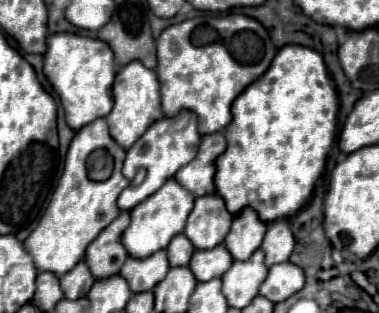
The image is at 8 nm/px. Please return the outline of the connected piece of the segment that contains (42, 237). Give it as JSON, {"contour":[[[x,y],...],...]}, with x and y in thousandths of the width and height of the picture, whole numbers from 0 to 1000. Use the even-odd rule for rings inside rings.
{"contour":[[[256,377],[251,390],[219,403],[214,415],[198,422],[198,435],[182,460],[177,498],[172,498],[166,562],[156,569],[156,588],[135,626],[135,645],[129,645],[119,684],[108,690],[98,728],[61,773],[66,799],[82,812],[103,869],[129,863],[150,882],[182,869],[208,831],[219,831],[230,786],[256,760],[256,748],[309,696],[309,684],[314,684],[314,665],[303,652],[309,626],[319,620],[319,607],[330,594],[340,594],[340,575],[319,556],[325,511],[330,511],[330,479],[288,435],[282,390],[272,377]],[[256,473],[288,479],[288,492],[303,511],[293,569],[282,569],[272,581],[240,575],[230,562],[230,498]]]}

